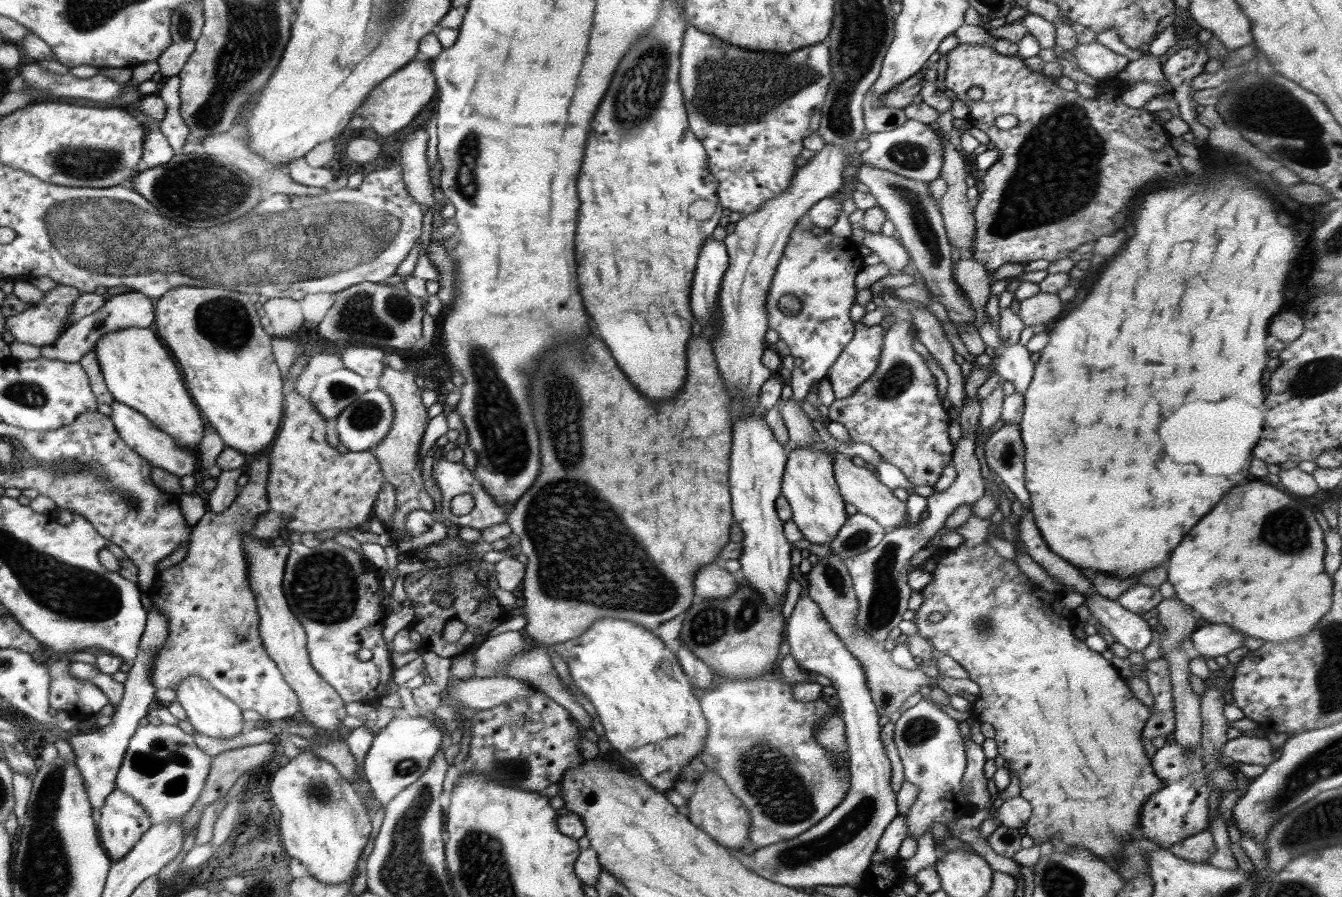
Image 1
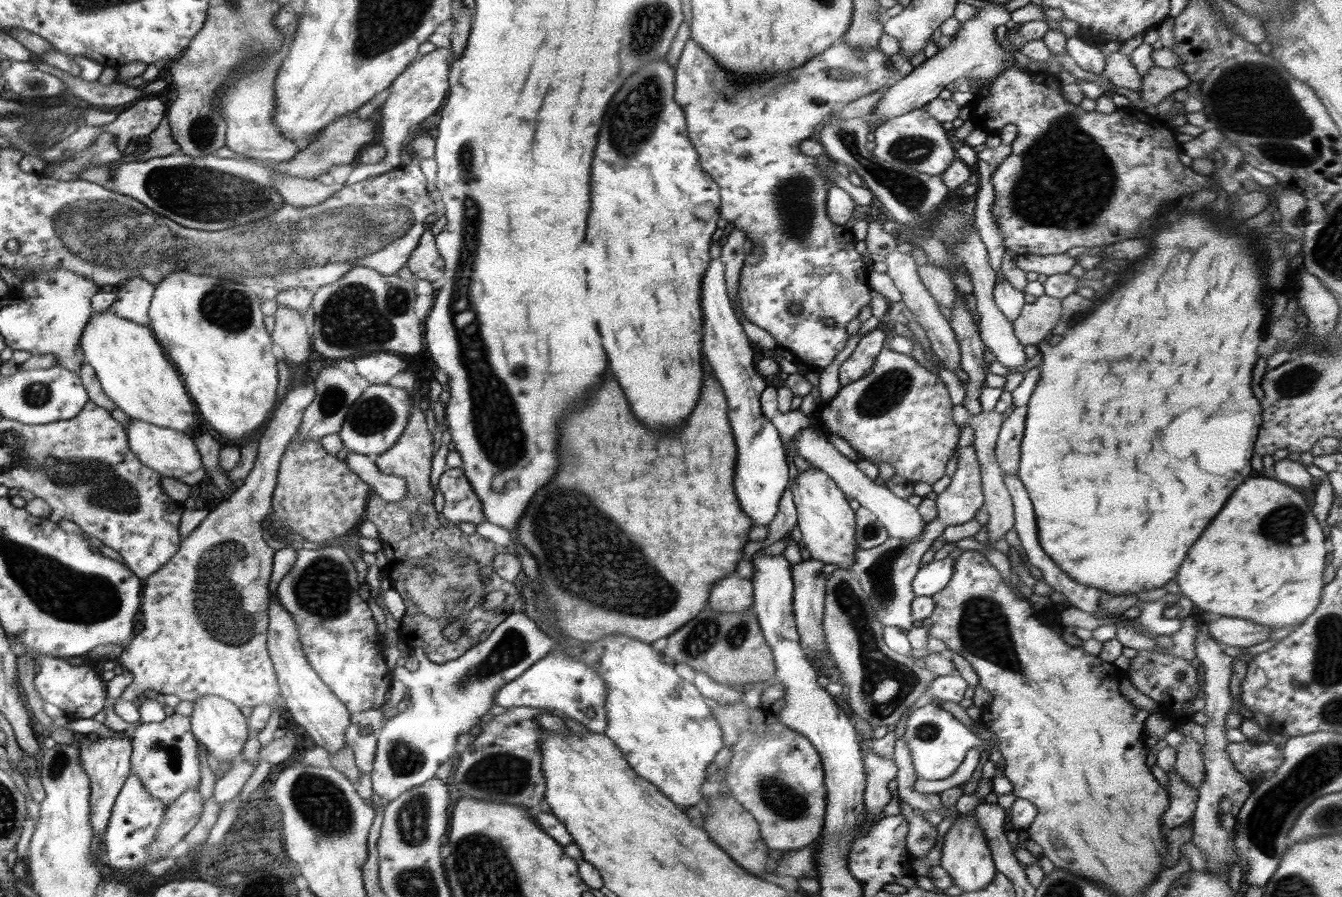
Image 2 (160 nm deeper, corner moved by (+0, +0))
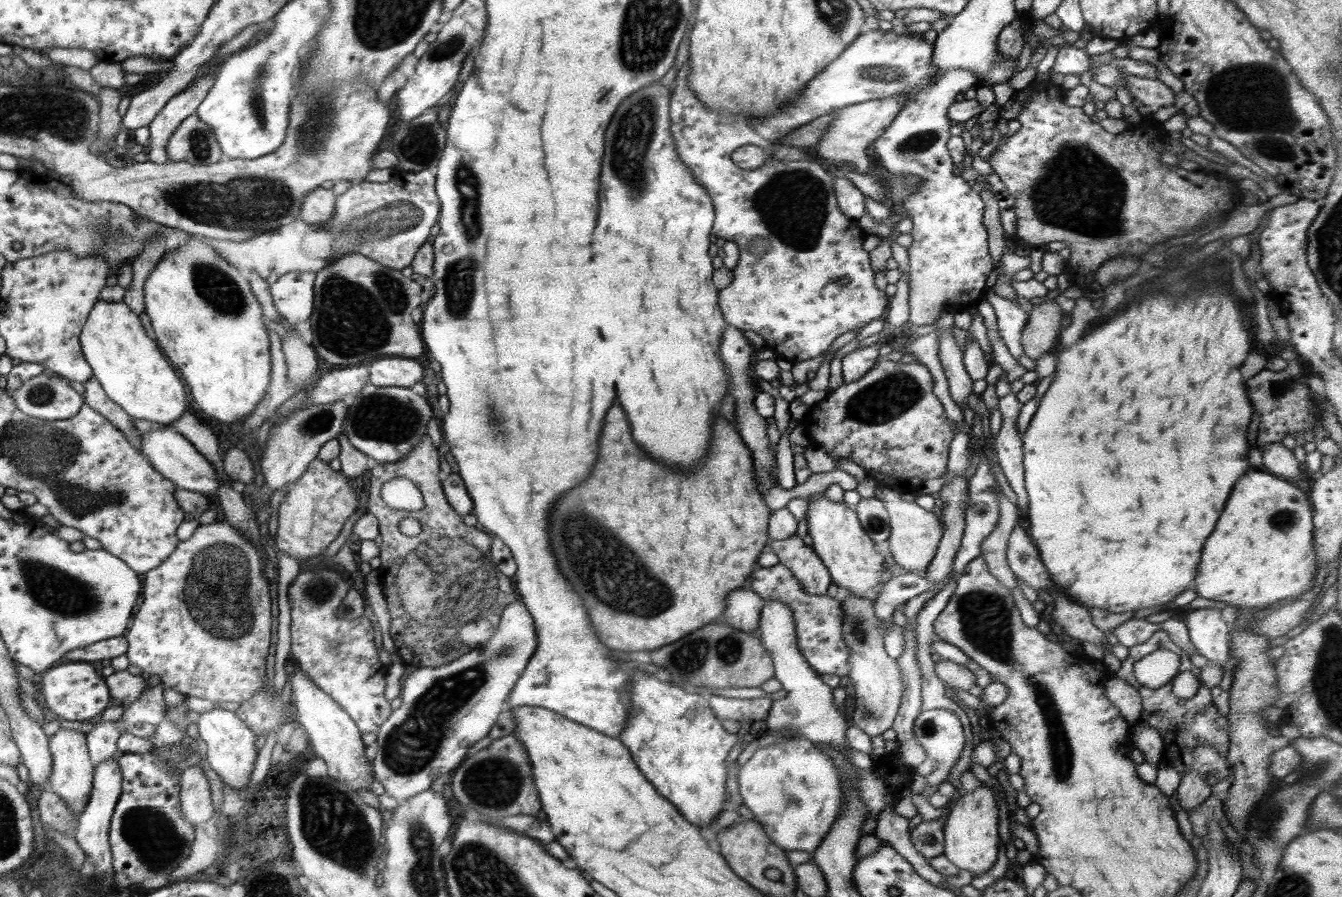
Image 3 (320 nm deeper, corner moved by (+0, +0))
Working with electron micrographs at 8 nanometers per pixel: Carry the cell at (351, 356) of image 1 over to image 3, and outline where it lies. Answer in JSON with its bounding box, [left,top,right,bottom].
[368,358,425,388]

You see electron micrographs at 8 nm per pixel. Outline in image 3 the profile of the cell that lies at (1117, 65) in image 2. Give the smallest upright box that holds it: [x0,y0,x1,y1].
[1124,75,1176,114]

